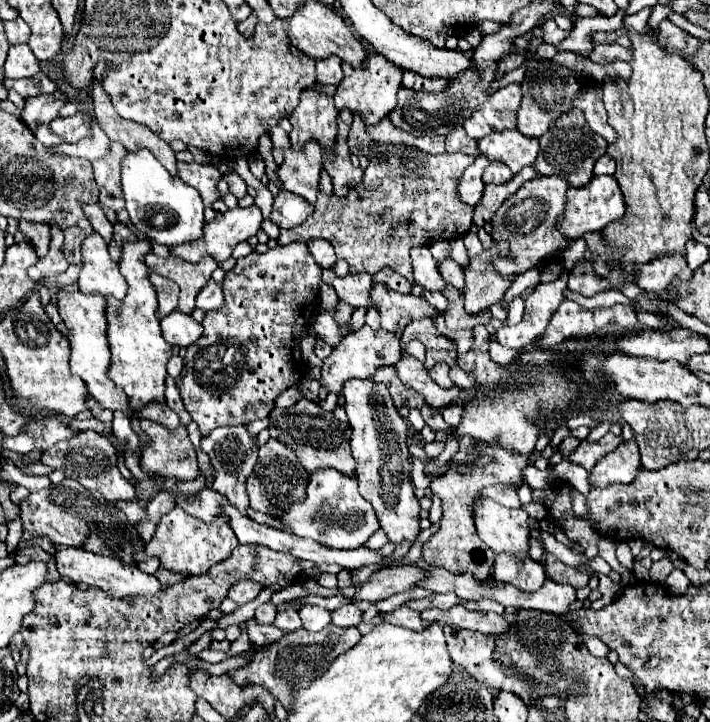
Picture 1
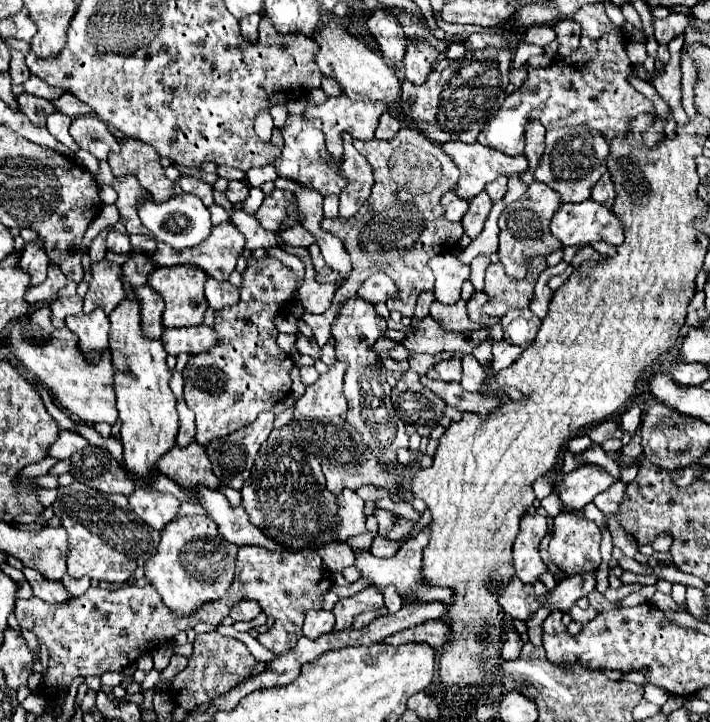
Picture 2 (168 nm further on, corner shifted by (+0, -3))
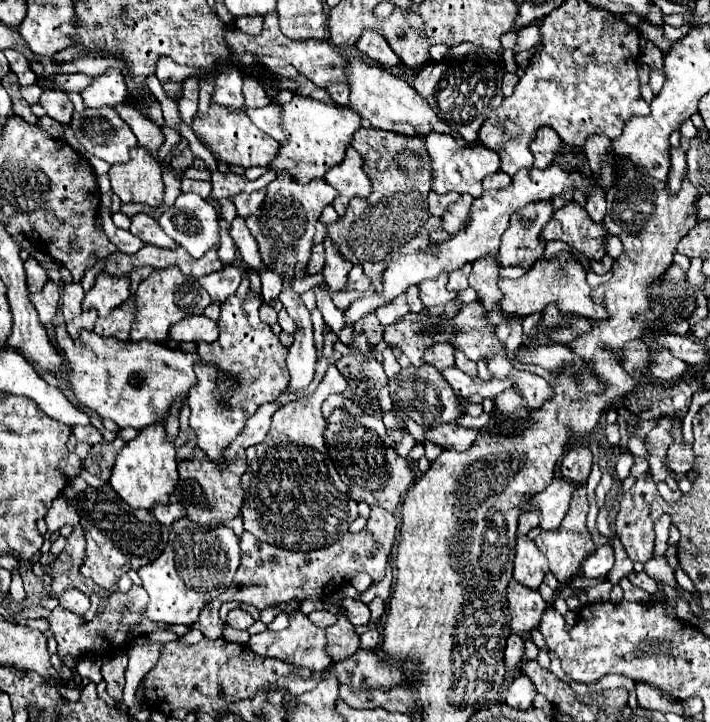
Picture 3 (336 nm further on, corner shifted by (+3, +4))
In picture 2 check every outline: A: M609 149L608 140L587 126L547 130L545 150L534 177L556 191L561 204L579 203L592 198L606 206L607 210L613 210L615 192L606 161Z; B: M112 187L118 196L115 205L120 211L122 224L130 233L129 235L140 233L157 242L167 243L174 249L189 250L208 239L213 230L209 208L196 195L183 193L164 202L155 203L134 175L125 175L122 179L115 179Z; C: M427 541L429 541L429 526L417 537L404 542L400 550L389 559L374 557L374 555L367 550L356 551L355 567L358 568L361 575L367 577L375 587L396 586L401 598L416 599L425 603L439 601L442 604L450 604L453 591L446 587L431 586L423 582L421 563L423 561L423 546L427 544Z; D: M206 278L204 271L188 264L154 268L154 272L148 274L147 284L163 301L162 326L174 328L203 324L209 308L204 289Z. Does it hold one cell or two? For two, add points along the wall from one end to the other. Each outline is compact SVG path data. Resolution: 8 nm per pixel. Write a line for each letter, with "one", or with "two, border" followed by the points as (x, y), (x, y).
A: two, border (607, 172), (591, 187), (591, 197)
B: two, border (144, 191), (142, 193), (143, 197), (137, 206), (137, 215), (142, 224), (155, 238)
C: one
D: one

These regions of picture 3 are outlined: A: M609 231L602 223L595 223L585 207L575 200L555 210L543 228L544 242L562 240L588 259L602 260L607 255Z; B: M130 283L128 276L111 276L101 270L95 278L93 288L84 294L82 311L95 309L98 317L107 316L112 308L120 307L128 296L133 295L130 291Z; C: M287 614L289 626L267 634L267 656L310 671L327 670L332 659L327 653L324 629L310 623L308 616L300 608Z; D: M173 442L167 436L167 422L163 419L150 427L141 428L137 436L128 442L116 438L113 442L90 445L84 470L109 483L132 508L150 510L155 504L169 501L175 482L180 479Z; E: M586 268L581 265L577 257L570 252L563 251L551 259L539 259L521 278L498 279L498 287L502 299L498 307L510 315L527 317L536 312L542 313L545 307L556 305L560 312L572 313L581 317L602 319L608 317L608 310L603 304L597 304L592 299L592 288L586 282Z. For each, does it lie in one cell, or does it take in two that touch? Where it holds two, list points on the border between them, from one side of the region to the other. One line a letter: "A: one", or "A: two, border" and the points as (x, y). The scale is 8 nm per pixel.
A: one
B: one
C: one
D: two, border (126, 442), (114, 459), (108, 482)
E: one

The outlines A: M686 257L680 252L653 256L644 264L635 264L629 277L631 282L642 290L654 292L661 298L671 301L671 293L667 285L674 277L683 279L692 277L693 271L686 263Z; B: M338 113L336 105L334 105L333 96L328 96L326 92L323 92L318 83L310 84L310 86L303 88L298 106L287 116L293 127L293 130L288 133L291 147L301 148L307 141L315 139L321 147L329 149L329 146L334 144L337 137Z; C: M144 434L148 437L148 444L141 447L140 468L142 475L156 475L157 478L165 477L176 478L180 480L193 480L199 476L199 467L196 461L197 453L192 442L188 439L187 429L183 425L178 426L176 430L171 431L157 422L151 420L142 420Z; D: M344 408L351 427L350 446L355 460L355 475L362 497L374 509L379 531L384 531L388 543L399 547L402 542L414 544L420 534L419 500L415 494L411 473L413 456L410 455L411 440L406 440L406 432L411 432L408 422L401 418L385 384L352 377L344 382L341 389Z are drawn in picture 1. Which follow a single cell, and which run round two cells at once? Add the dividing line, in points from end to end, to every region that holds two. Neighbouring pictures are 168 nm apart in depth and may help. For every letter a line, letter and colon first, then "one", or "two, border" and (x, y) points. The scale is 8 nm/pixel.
A: one
B: one
C: one
D: one

